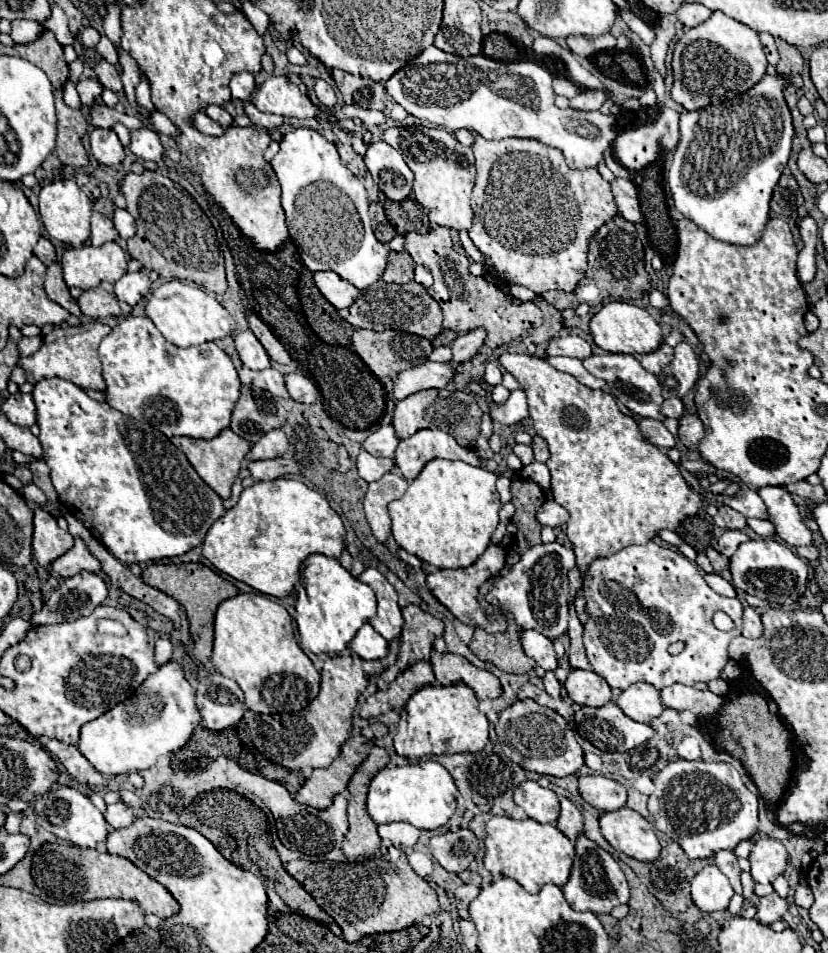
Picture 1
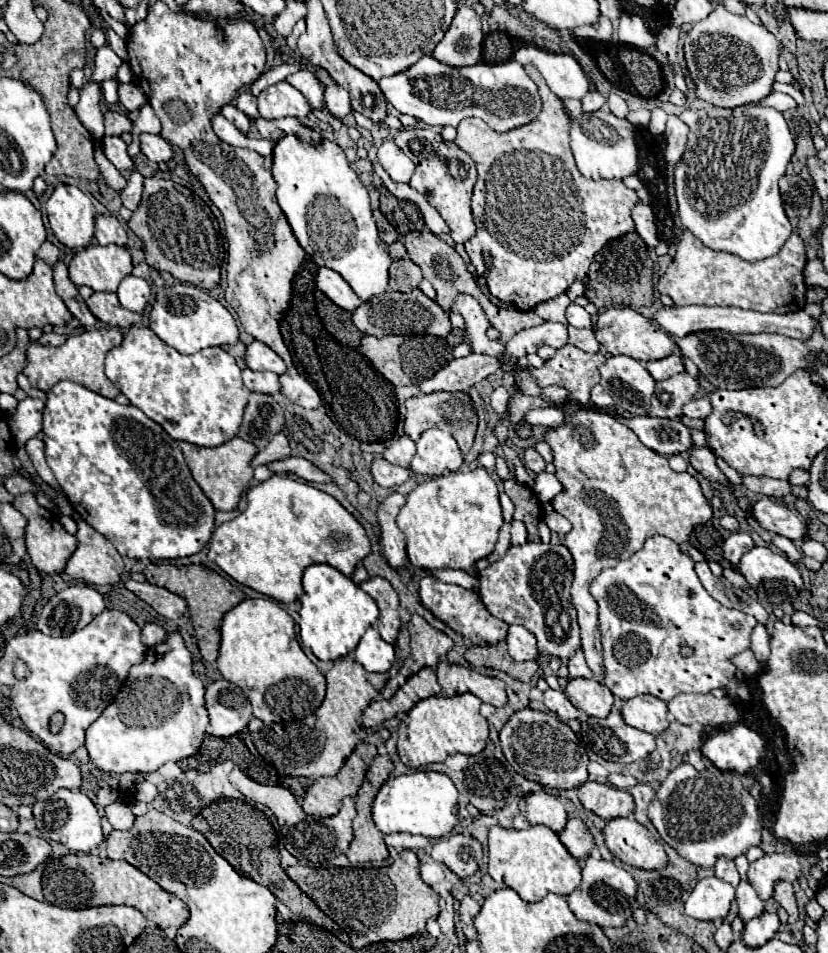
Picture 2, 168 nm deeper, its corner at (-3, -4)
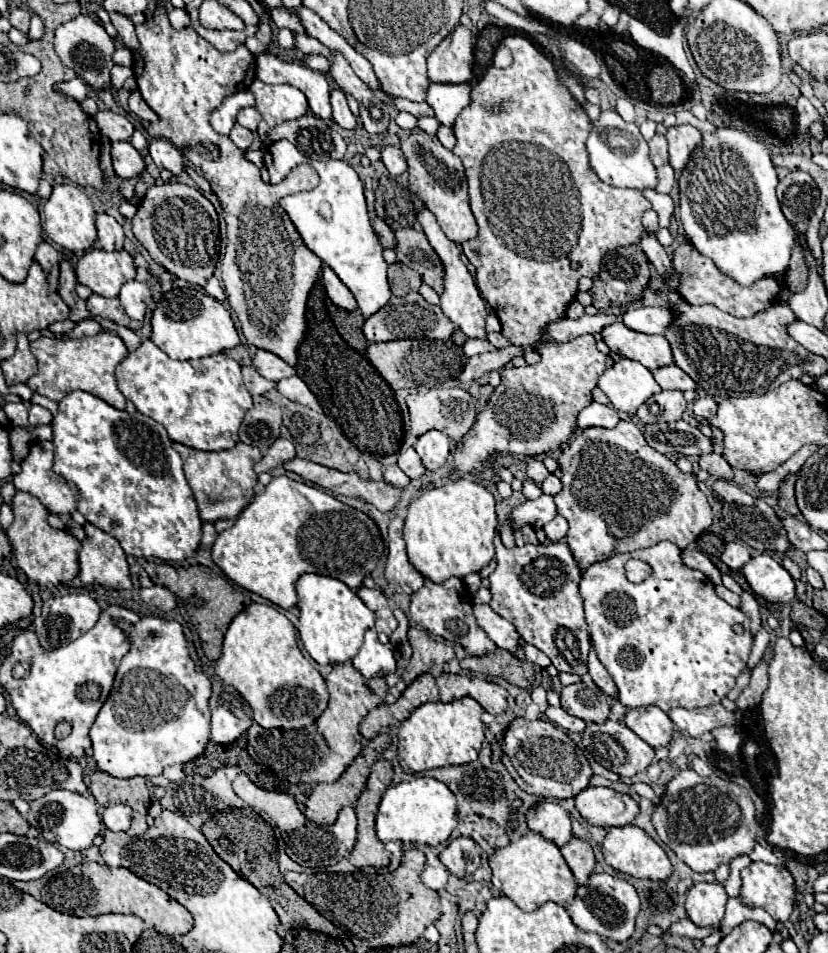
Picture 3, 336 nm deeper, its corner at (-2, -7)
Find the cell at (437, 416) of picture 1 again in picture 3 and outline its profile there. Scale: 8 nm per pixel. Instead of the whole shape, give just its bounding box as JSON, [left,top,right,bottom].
[406,386,476,442]

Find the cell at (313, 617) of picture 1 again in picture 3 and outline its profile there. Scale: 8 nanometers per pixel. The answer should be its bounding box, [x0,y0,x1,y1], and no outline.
[296,574,374,664]

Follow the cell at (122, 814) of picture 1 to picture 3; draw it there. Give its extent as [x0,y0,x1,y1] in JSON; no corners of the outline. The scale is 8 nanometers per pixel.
[104,804,132,832]

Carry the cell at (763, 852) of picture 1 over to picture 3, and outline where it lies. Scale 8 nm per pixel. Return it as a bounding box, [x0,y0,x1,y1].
[742,862,796,922]

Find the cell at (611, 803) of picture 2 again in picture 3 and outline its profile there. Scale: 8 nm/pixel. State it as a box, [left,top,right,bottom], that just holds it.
[574,786,638,826]

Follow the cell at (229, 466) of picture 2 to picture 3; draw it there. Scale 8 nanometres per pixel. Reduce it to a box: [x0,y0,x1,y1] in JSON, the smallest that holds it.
[174,442,262,522]

